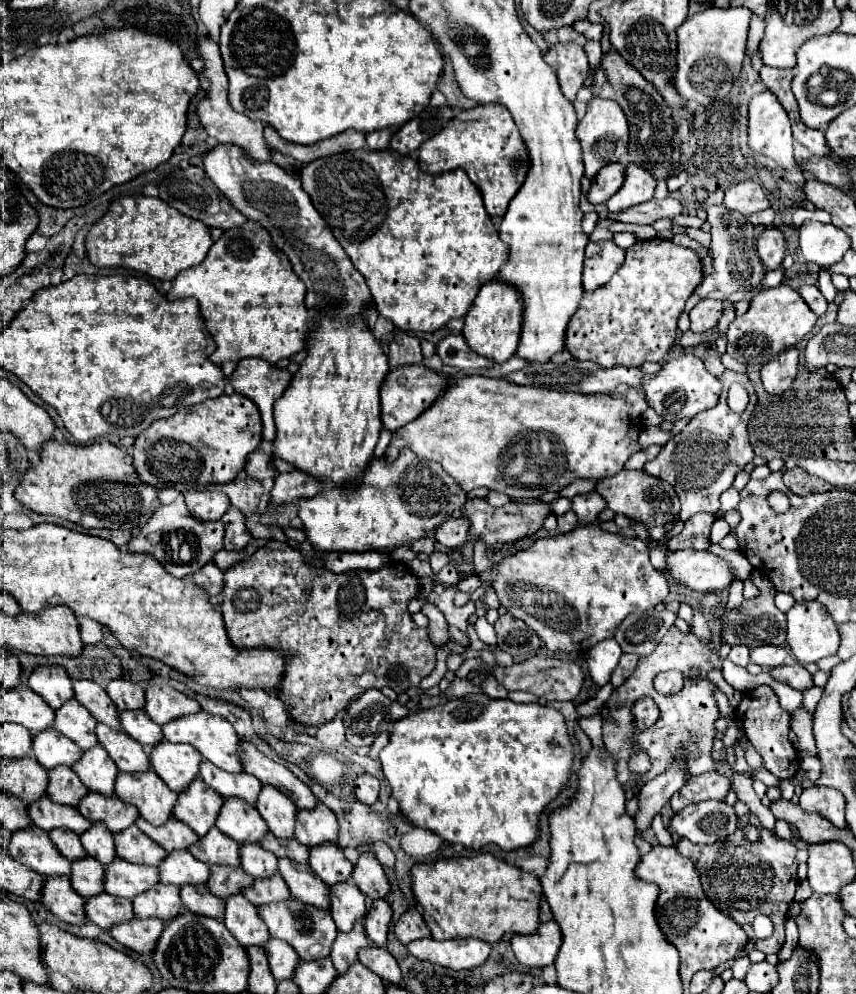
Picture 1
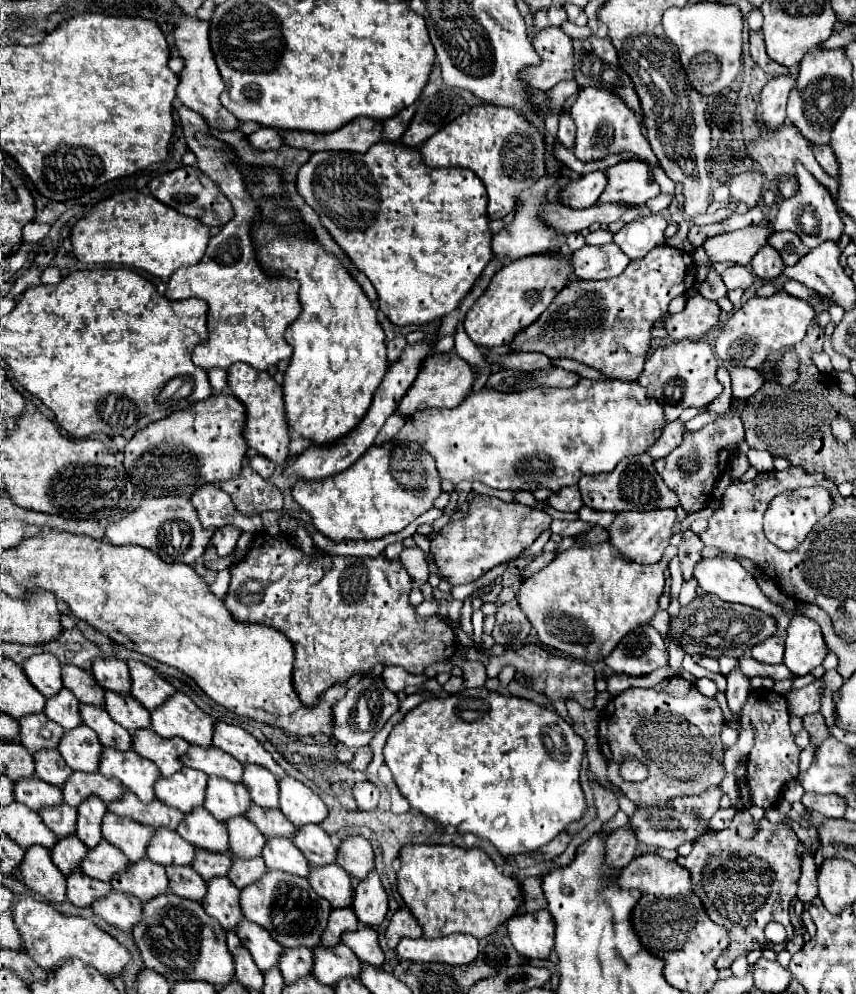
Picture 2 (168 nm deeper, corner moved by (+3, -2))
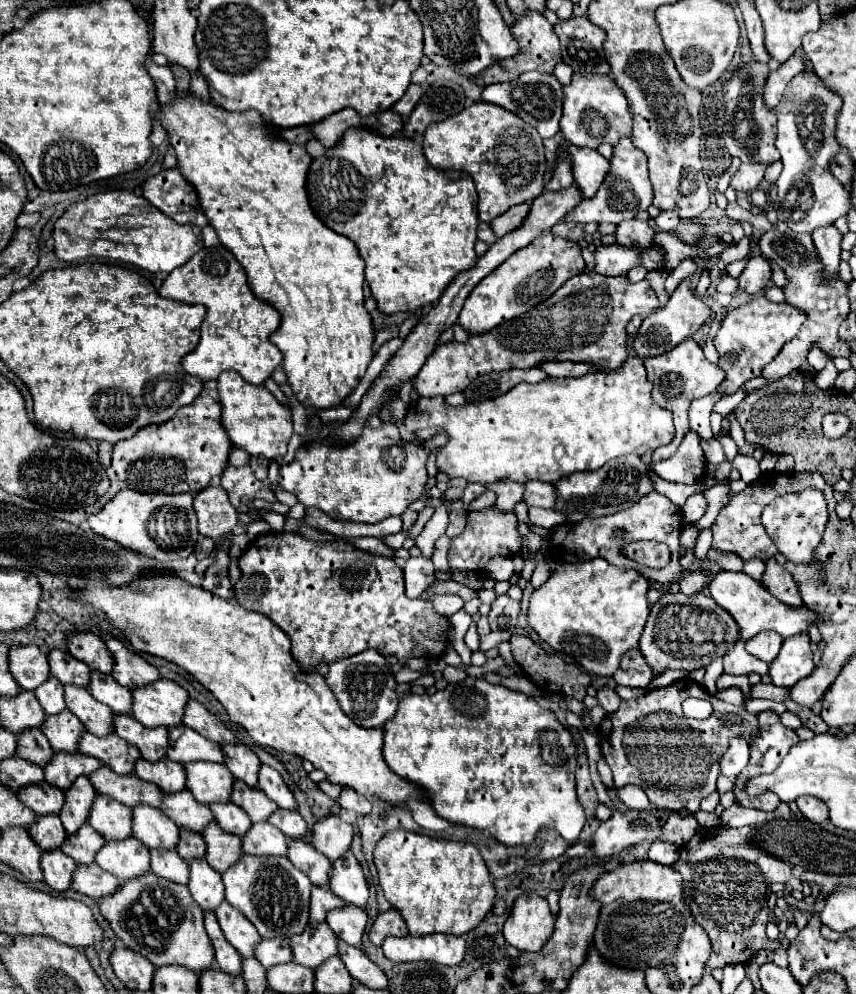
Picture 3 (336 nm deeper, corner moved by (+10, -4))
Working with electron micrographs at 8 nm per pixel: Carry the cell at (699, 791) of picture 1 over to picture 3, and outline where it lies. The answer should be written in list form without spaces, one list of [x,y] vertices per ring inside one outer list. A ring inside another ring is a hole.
[[[671,813],[663,825],[663,839],[675,845],[685,845],[699,829],[699,823],[693,815],[683,817],[679,813]]]

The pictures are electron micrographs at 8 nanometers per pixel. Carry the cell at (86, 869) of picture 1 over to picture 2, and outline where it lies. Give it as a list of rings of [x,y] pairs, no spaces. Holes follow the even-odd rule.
[[[62,837],[62,841],[58,841],[58,845],[54,845],[54,849],[50,851],[50,857],[54,861],[54,865],[64,873],[72,873],[72,871],[80,871],[80,863],[86,857],[88,849],[86,845],[82,845],[82,841],[78,841],[78,837]]]

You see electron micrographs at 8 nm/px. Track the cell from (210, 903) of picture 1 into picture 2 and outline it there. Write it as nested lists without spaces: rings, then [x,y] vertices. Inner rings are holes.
[[[166,867],[166,875],[170,881],[170,891],[180,897],[188,897],[194,901],[202,901],[206,895],[206,881],[192,867]]]

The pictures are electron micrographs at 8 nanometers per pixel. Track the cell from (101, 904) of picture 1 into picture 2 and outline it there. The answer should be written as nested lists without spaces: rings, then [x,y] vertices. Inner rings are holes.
[[[70,873],[66,877],[66,899],[78,907],[92,905],[96,897],[102,897],[110,891],[110,883],[86,877],[86,873]]]

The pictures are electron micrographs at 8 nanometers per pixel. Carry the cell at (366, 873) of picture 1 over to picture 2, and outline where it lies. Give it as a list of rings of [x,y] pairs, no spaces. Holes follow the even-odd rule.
[[[352,835],[344,839],[338,847],[336,863],[346,869],[354,879],[364,879],[374,869],[374,853],[370,841],[362,835]]]

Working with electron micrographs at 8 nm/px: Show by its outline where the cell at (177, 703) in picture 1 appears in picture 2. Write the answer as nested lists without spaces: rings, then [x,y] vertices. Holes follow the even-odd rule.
[[[128,659],[128,667],[130,667],[130,673],[132,673],[132,695],[138,701],[142,701],[142,705],[148,711],[162,705],[176,691],[164,677],[160,677],[146,663]]]

